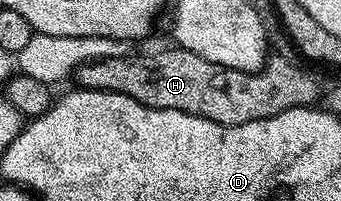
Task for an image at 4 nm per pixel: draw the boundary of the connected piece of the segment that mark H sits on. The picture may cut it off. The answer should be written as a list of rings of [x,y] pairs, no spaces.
[[[171,48],[156,54],[153,58],[103,58],[97,62],[88,62],[84,66],[76,67],[74,78],[85,90],[105,90],[122,96],[130,96],[138,100],[138,104],[146,104],[150,108],[162,108],[163,110],[177,110],[186,112],[190,116],[198,116],[206,120],[214,120],[218,124],[237,126],[247,122],[257,122],[270,116],[278,116],[295,106],[304,106],[315,103],[320,90],[316,82],[304,70],[299,70],[288,58],[269,57],[265,67],[258,74],[250,72],[238,72],[234,68],[226,68],[222,64],[208,62],[202,56],[198,56],[189,50]]]

